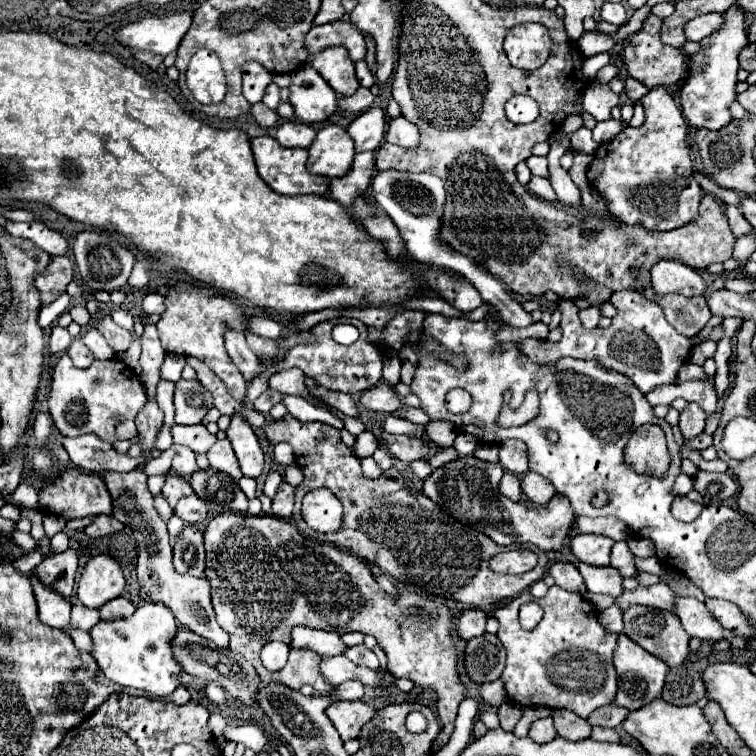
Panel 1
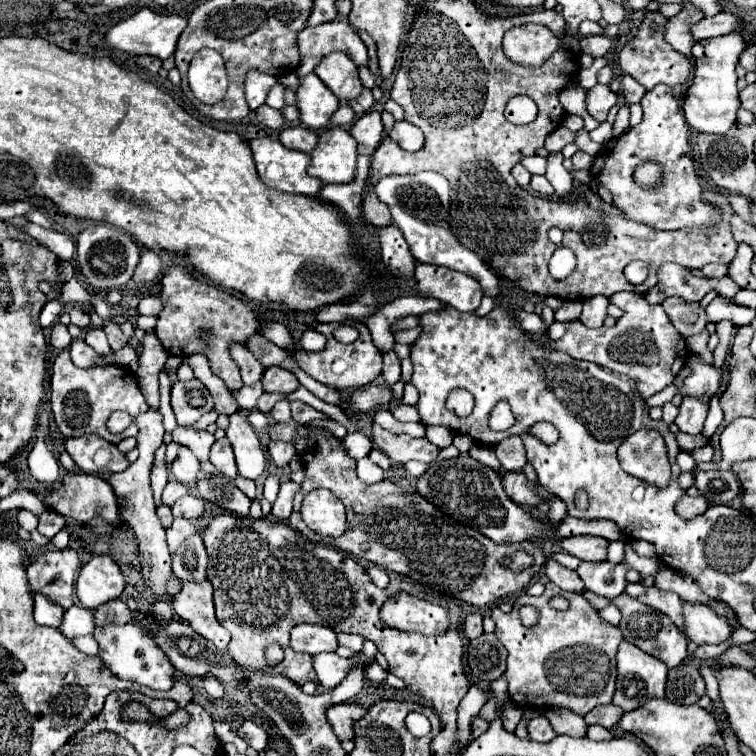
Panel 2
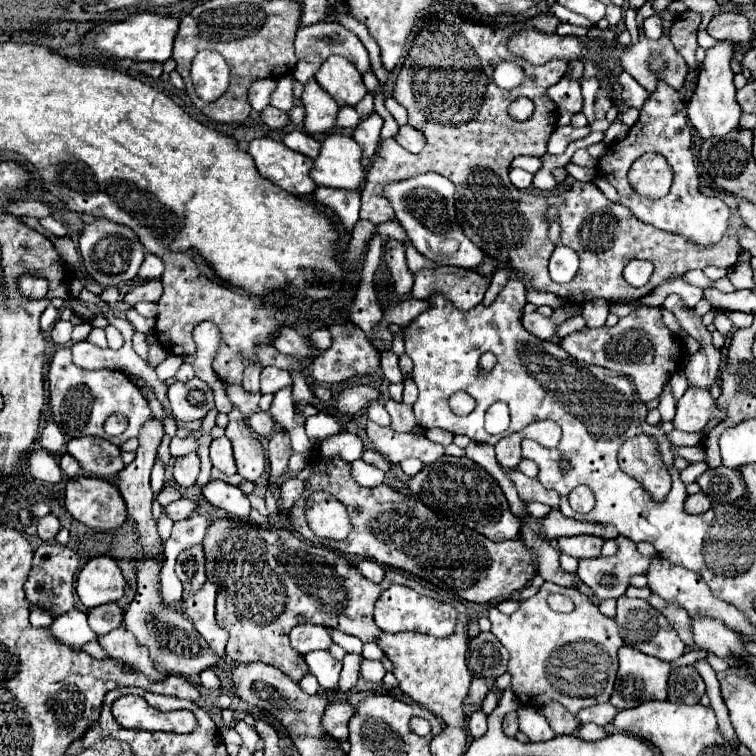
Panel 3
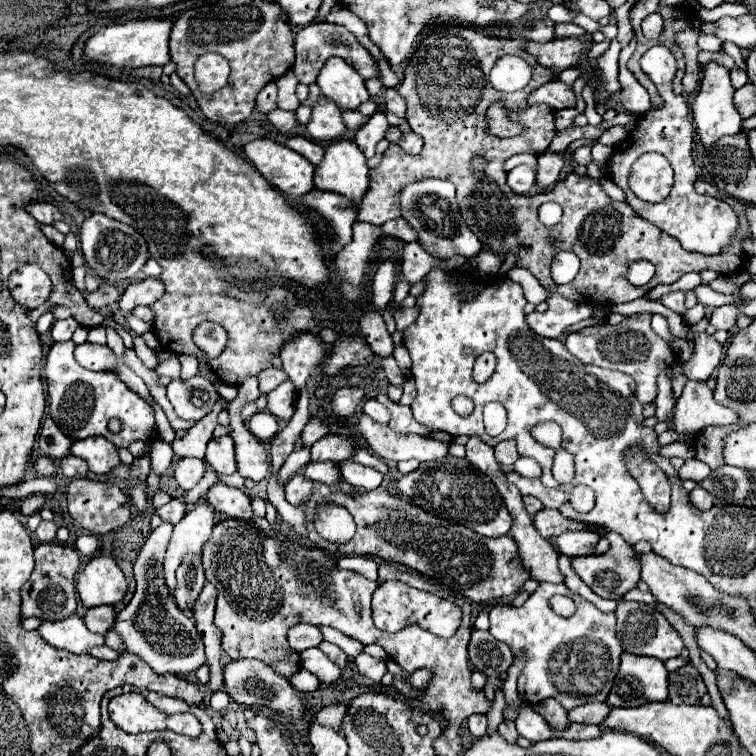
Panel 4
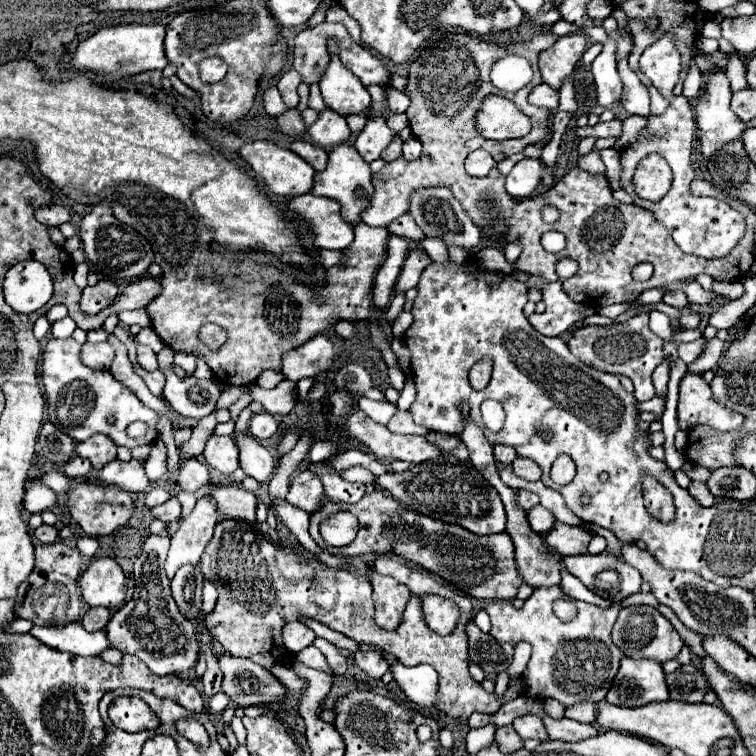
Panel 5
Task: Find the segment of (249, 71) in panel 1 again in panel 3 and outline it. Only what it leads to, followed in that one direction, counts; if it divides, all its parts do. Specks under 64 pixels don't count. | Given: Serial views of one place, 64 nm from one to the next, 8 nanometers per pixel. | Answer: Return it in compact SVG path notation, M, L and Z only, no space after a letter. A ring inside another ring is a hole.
M256 80L256 84L250 90L252 108L262 112L266 106L270 106L270 96L274 88L276 88L276 80Z

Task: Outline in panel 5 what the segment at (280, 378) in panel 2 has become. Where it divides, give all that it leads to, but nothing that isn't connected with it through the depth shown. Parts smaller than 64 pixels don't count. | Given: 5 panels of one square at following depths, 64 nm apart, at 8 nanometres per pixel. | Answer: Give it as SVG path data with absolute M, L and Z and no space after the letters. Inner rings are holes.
M262 372L256 382L258 382L262 388L274 388L274 386L276 386L278 382L282 382L282 380L284 380L282 372Z

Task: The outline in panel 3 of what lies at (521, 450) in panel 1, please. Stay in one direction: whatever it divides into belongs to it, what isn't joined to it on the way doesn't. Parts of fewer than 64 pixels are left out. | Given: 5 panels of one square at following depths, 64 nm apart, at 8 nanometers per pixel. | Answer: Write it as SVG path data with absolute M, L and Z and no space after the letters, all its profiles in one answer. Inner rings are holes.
M522 432L520 434L512 434L512 436L504 436L494 446L500 466L504 466L504 468L516 468L518 466L518 462L522 460L522 452L520 452L520 440L522 438L524 438Z

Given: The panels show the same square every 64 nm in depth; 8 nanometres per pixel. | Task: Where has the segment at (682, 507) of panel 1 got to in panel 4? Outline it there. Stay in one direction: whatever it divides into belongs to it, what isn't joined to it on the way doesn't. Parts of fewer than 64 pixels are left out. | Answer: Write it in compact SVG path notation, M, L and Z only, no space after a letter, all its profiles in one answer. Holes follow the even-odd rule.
M696 486L696 488L690 492L690 502L692 502L698 510L708 510L708 508L714 506L712 494L708 494L702 486Z

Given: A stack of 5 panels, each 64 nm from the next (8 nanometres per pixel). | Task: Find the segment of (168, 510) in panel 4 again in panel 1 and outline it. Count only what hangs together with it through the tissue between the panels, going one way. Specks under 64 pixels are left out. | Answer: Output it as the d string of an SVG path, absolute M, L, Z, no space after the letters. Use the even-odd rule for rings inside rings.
M192 494L192 496L184 496L178 500L174 514L180 516L182 520L186 520L188 524L198 524L198 522L206 520L208 510L206 510L206 502Z

